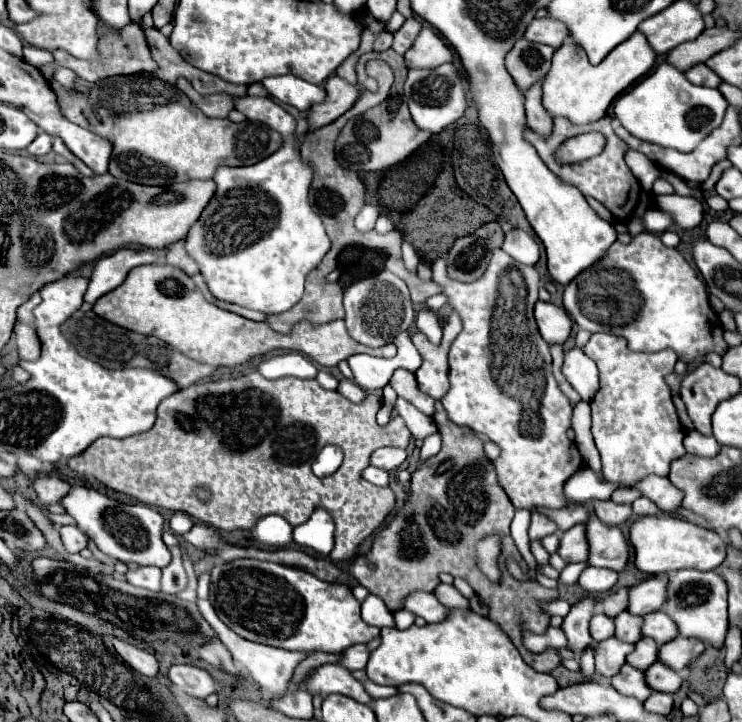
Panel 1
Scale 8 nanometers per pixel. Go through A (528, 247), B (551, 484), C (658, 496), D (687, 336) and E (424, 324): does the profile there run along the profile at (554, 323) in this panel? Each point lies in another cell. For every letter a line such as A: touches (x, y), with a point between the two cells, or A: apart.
A: apart
B: touches (537, 324)
C: apart
D: touches (567, 312)
E: apart

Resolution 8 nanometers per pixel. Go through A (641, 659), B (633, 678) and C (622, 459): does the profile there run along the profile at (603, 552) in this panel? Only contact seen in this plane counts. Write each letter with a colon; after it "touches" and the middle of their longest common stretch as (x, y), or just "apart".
A: apart
B: apart
C: apart

